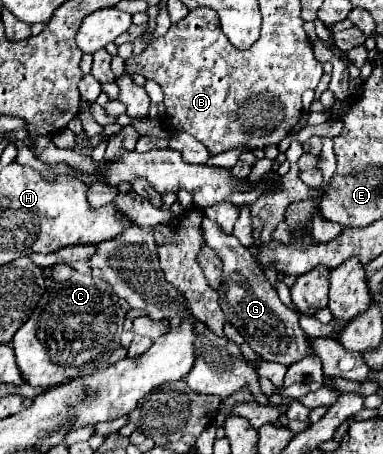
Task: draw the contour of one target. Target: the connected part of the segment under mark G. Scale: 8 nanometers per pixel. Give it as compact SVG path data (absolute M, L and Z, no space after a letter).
M203 216L203 234L207 240L207 246L211 246L223 260L223 280L219 284L219 304L225 314L225 320L233 324L245 342L261 354L269 362L279 362L285 366L291 366L305 356L313 356L313 348L309 344L309 336L299 326L299 316L295 310L287 308L279 296L277 290L269 284L267 276L255 262L253 254L239 244L239 240L231 234L227 236L221 232L219 226L215 226L207 216Z

